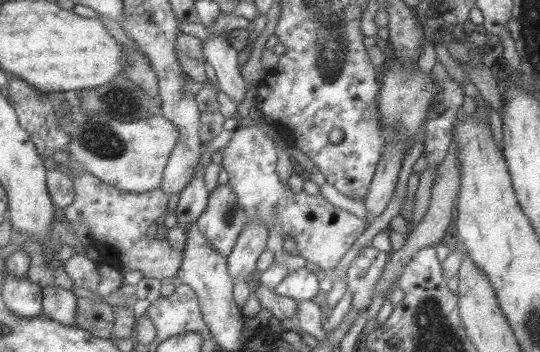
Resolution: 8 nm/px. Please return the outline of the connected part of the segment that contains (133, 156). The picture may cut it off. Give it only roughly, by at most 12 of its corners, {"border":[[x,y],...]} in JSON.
{"border":[[56,111],[84,169],[123,191],[159,188],[176,127],[158,113],[121,121]]}

